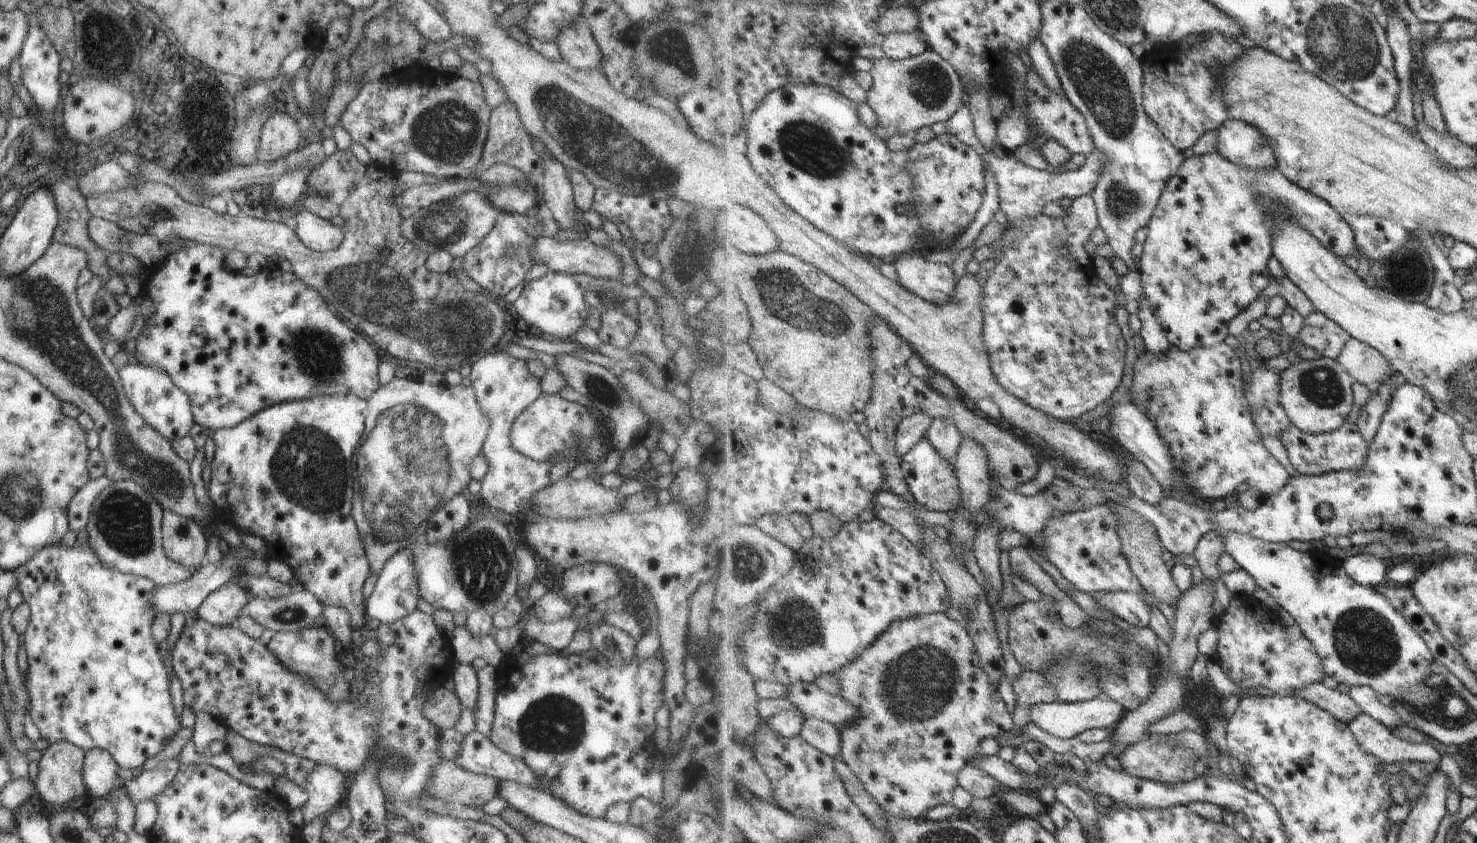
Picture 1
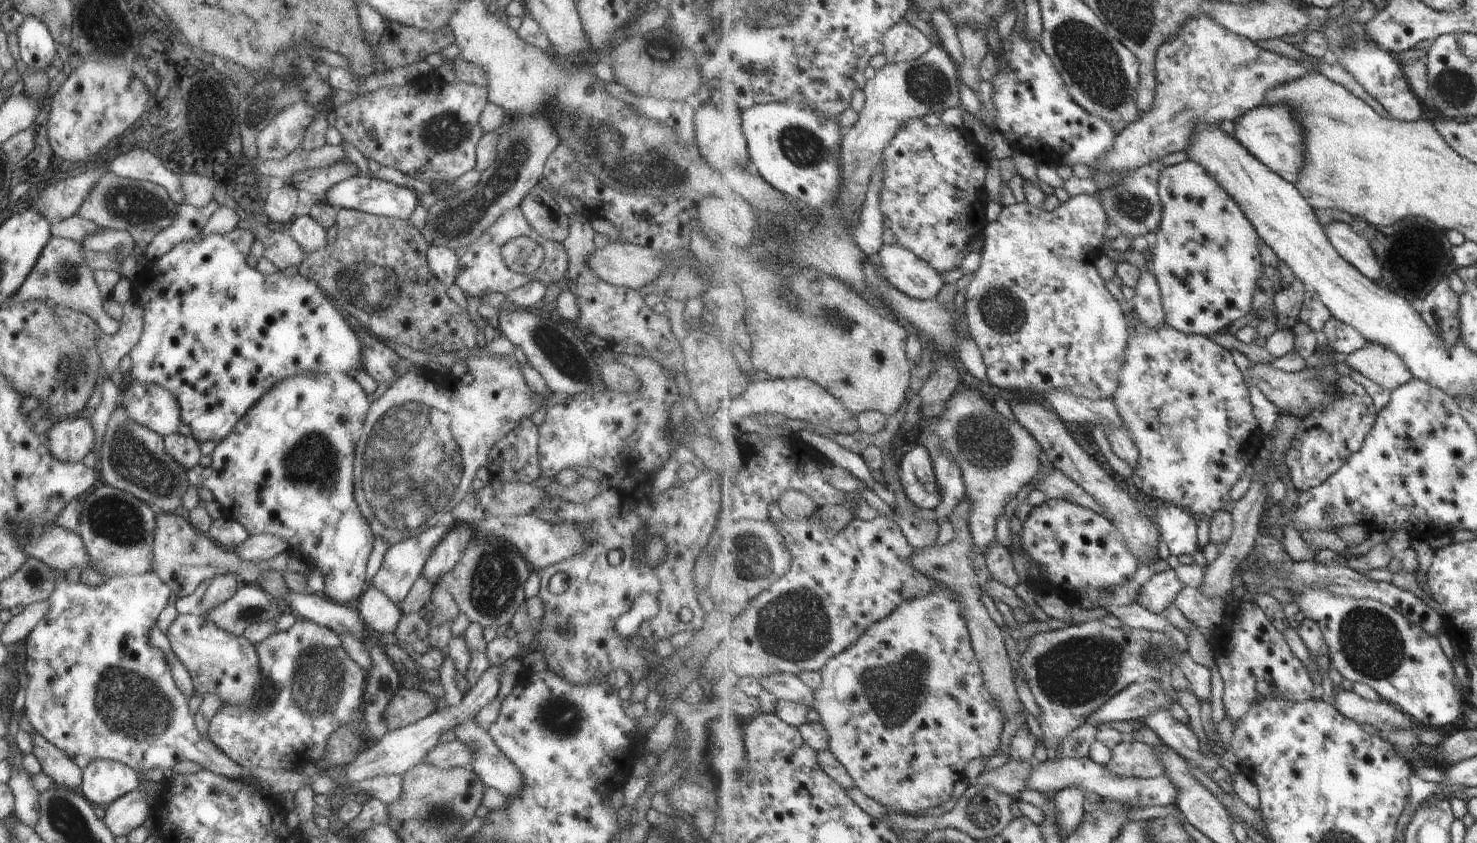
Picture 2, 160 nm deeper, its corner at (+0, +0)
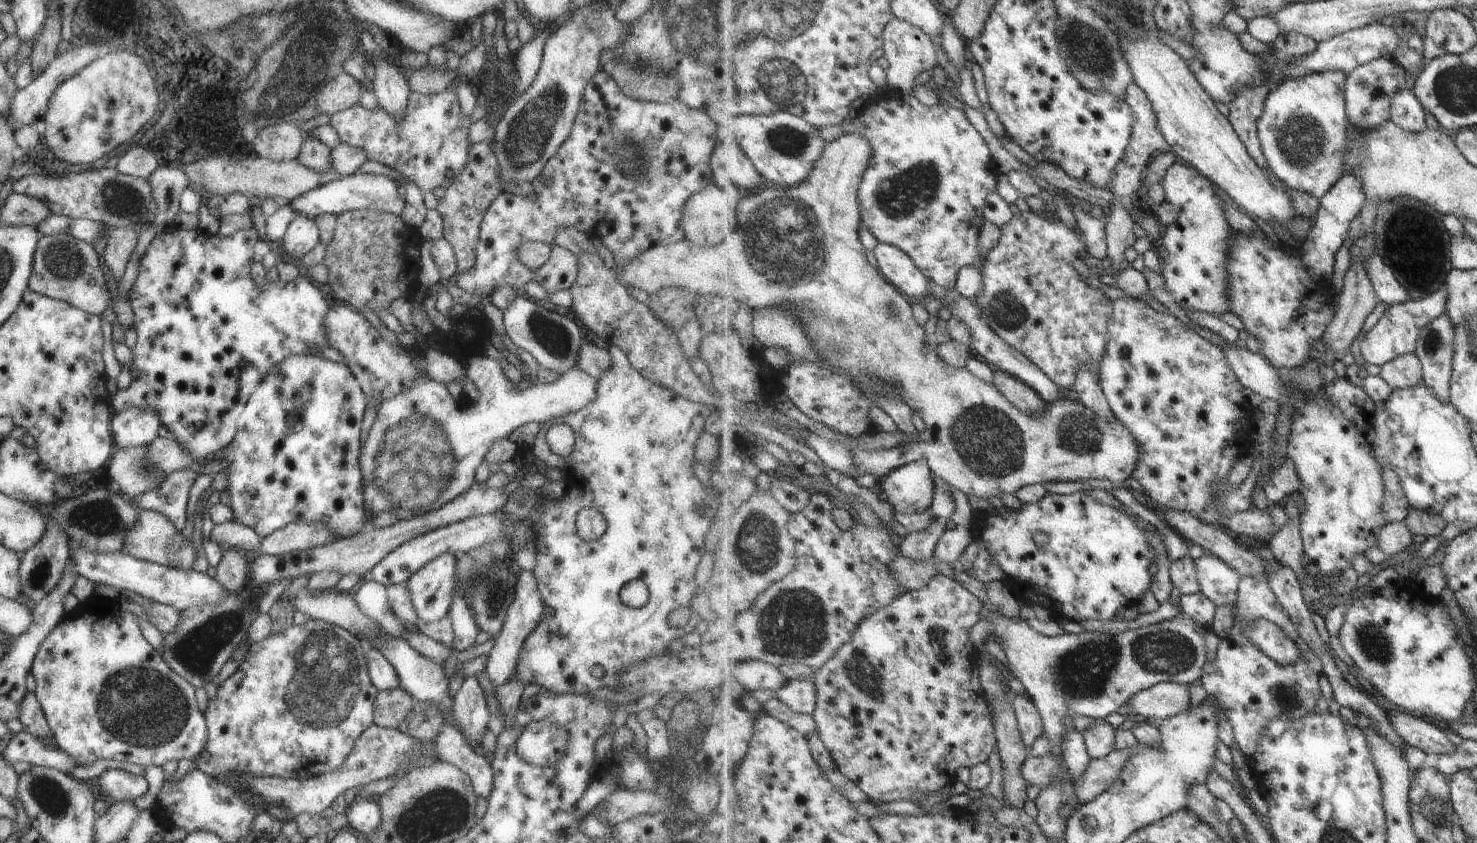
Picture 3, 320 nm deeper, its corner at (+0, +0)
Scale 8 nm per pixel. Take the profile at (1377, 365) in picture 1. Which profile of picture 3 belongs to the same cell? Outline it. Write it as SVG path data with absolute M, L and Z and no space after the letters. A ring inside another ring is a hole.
M1415 353L1398 356L1381 367L1380 375L1394 389L1412 389L1424 382L1422 360Z

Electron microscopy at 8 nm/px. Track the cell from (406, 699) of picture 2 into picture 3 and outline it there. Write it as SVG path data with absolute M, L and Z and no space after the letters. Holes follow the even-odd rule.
M399 687L378 691L373 703L372 721L377 726L395 729L413 703L413 697Z

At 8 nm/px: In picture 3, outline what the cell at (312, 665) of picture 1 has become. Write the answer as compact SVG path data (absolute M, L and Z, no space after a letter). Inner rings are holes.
M307 618L304 624L288 626L280 633L274 635L269 634L257 642L250 643L246 655L238 664L236 671L225 678L225 680L219 682L216 686L217 690L215 696L207 701L206 710L202 714L206 722L205 744L203 745L202 753L198 754L193 764L195 768L201 770L201 772L204 772L206 775L216 778L219 782L230 786L238 793L242 801L249 803L252 807L255 807L257 811L265 811L269 816L276 818L281 822L281 826L290 817L293 818L295 815L277 803L269 803L266 805L257 795L251 795L247 789L240 787L233 778L239 777L240 775L253 775L256 777L281 777L284 779L303 780L331 772L347 758L353 746L353 741L361 734L361 731L365 730L369 725L374 724L372 721L372 710L378 690L373 686L369 678L362 643L355 635L347 632L344 628L317 619Z

